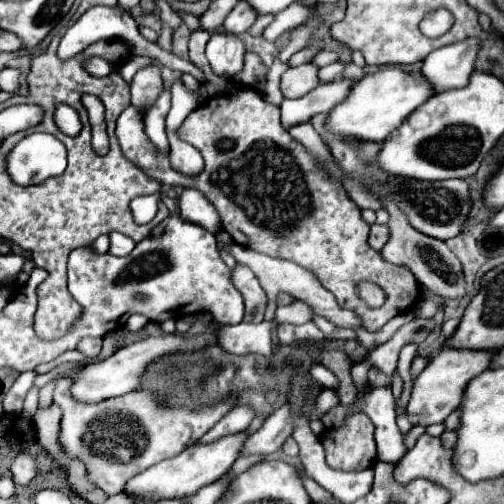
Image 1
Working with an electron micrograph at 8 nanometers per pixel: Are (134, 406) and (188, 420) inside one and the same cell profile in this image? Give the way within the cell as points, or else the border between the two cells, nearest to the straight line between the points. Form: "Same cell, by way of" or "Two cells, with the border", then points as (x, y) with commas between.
Same cell, by way of (161, 420)

